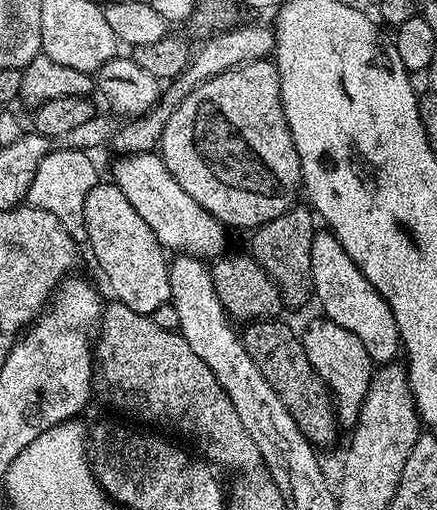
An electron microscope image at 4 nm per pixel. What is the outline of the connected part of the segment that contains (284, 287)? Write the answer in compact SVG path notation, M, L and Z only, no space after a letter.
M293 205L282 216L270 220L266 224L255 227L251 231L252 247L250 253L256 263L278 284L278 292L282 296L285 307L304 306L313 301L312 269L310 268L310 248L314 236L318 232L318 222L313 211L307 205Z

